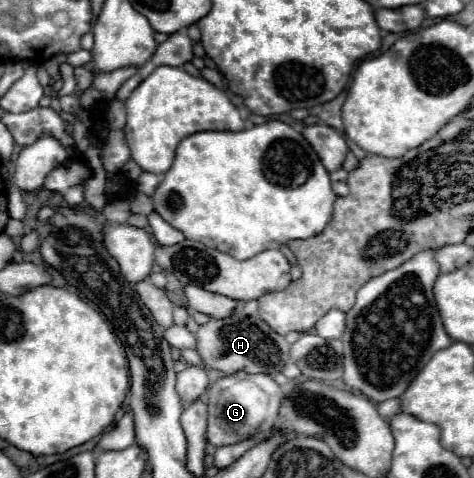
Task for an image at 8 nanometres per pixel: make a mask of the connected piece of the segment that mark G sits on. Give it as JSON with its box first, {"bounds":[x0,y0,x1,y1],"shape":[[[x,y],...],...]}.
{"bounds":[207,372,283,446],"shape":[[[235,372],[231,376],[225,376],[217,382],[213,382],[209,386],[207,440],[213,446],[227,446],[227,444],[237,444],[239,440],[257,434],[263,420],[267,420],[267,422],[277,420],[281,400],[283,400],[283,392],[281,392],[279,384],[267,374]]]}

